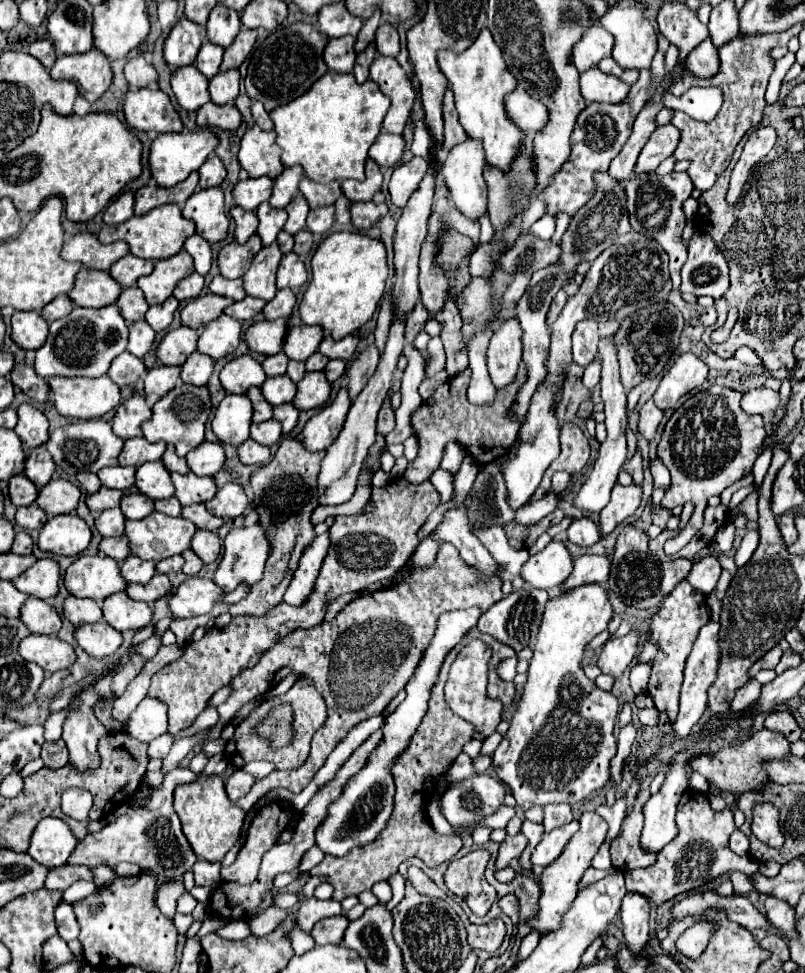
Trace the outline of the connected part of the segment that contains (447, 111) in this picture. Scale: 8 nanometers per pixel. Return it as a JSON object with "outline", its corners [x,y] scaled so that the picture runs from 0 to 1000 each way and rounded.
{"outline":[[[554,90],[552,95],[552,103],[549,103],[549,119],[552,119],[552,148],[549,148],[549,158],[559,156],[561,148],[571,148],[574,144],[579,144],[579,136],[569,125],[569,115],[564,111],[564,97],[559,90]]]}

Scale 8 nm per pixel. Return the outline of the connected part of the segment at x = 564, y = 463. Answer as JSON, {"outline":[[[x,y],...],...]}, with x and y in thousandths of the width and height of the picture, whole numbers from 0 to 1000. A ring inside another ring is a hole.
{"outline":[[[701,436],[698,446],[696,446],[696,456],[698,456],[696,469],[681,479],[681,483],[673,491],[673,497],[666,504],[666,508],[661,510],[661,514],[668,514],[681,506],[688,485],[693,485],[698,481],[718,481],[718,485],[720,485],[728,479],[730,471],[733,471],[730,450],[725,448],[725,444],[716,436]]]}

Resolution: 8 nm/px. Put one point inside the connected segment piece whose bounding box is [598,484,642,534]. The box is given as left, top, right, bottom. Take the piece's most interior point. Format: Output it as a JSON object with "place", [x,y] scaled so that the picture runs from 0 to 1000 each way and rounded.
{"place":[776,513]}

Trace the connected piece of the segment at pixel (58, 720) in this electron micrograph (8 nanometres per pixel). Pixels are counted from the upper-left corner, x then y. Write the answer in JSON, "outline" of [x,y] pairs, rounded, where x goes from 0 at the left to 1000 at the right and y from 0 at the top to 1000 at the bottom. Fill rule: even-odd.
{"outline":[[[97,717],[97,719],[92,719],[82,730],[77,730],[77,732],[72,732],[72,734],[65,734],[65,736],[60,736],[60,740],[57,740],[57,744],[55,744],[55,758],[60,761],[60,763],[67,763],[67,761],[72,761],[75,756],[77,756],[77,734],[84,734],[84,730],[89,728],[89,726],[94,726],[94,724],[99,724],[102,719]]]}

